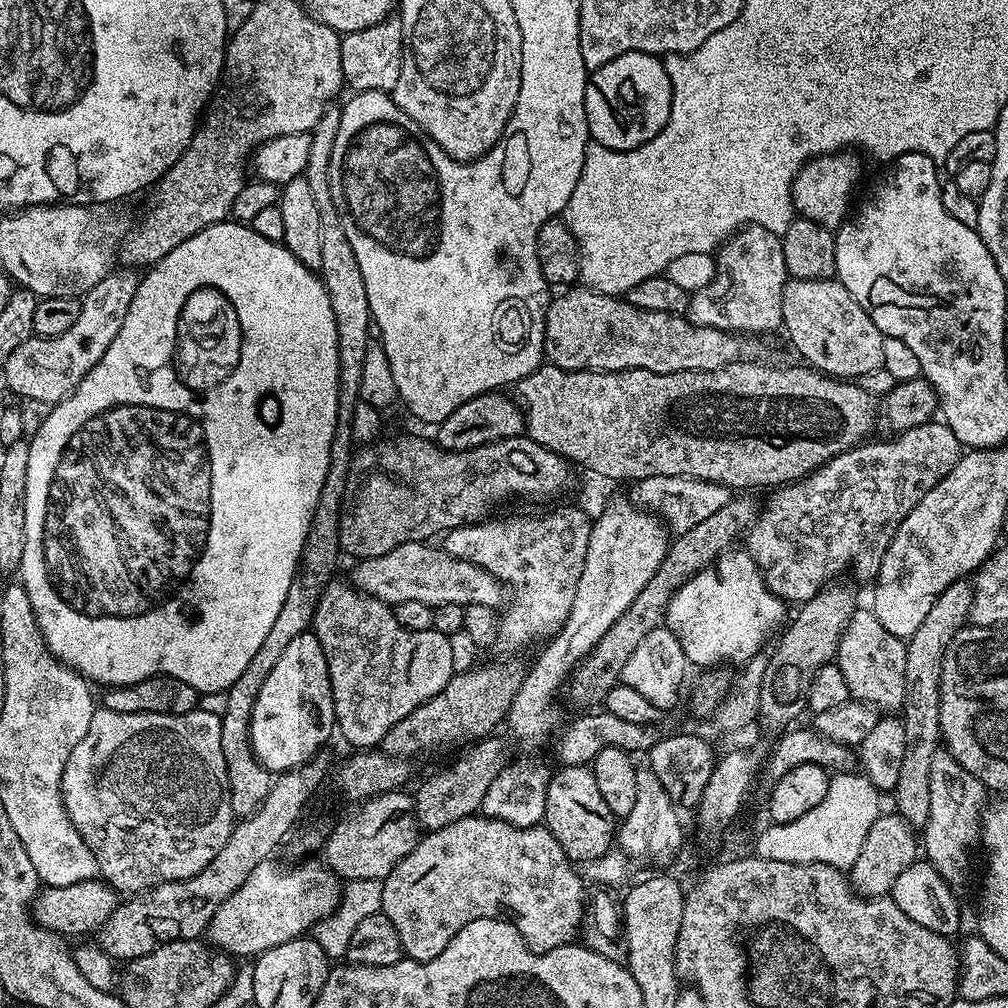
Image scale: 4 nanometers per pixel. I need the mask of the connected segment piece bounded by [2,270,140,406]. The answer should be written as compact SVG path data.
M113 270L108 273L98 286L90 293L92 304L81 303L78 322L66 330L66 334L58 334L54 338L33 336L31 340L22 342L10 358L2 366L4 380L8 388L16 396L24 400L33 400L36 404L51 406L59 400L65 400L69 394L94 370L94 366L110 350L110 342L122 330L122 322L126 322L126 310L134 302L134 290L138 290L140 276L132 270Z

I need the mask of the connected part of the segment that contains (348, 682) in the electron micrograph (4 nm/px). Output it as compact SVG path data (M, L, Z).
M333 582L324 587L322 598L318 598L318 608L312 619L311 631L315 632L322 644L322 654L326 656L326 666L330 674L330 690L334 698L336 715L335 731L356 750L372 750L383 745L386 734L410 710L418 710L422 702L434 698L446 682L453 676L450 662L450 642L441 632L430 630L410 630L398 622L395 611L378 598L355 594L351 583Z

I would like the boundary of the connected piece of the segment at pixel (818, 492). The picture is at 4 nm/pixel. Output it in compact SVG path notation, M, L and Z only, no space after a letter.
M929 422L922 426L914 426L910 430L893 435L888 439L892 440L880 440L877 444L861 442L856 447L850 449L849 452L843 452L832 460L828 460L821 468L817 468L816 471L811 472L803 480L797 480L795 484L785 484L777 487L769 495L773 496L769 498L768 505L764 504L759 509L759 516L746 532L746 540L748 538L746 550L754 558L754 562L760 568L760 573L764 576L766 586L775 596L779 596L785 602L809 600L814 598L814 594L818 594L837 578L843 577L840 575L847 568L852 568L853 574L860 580L875 581L878 570L882 566L882 558L886 558L888 544L894 538L898 526L902 526L902 522L908 517L910 510L914 510L914 506L918 506L918 502L922 502L922 498L926 498L926 494L930 490L934 490L934 486L938 486L938 482L942 482L942 478L946 478L946 474L950 474L950 470L954 470L954 466L960 461L962 455L962 445L958 442L958 438L954 438L954 430L950 430L948 425L943 422Z

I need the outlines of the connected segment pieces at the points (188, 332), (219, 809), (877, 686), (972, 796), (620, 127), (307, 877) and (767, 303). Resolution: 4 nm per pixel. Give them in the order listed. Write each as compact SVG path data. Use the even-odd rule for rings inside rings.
M196 284L196 288L184 296L184 304L180 304L180 316L176 316L176 338L170 357L172 376L176 376L180 383L208 384L207 367L212 368L217 364L221 370L228 368L224 356L228 356L227 352L236 352L232 344L236 344L240 337L239 311L230 305L227 293L213 284ZM220 340L222 348L212 351Z
M97 707L94 718L90 718L90 727L82 737L82 742L78 742L78 746L70 750L66 770L62 770L60 793L70 822L74 822L78 834L82 834L82 838L94 854L99 875L120 894L143 892L144 889L153 888L162 882L174 882L198 874L202 866L210 866L210 862L214 862L214 854L218 854L218 850L226 846L226 838L230 838L234 827L234 813L230 806L226 782L226 758L222 754L222 722L215 711L212 713L197 710L186 714L118 714L118 710Z
M871 610L852 613L840 644L836 647L834 663L841 670L853 701L884 714L903 709L906 694L906 643L901 637L890 634L890 630L878 622Z
M937 748L930 758L930 818L922 829L922 852L950 885L959 886L972 868L971 848L980 844L980 821L986 807L984 796L984 784L956 761L947 748Z
M631 52L618 54L614 62L591 69L584 105L588 134L595 143L625 152L650 142L670 118L672 87L663 59L645 52Z
M272 858L258 862L246 882L214 910L214 918L208 923L207 943L232 958L255 958L274 946L282 946L282 942L311 933L319 920L326 919L340 905L342 881L327 864L308 859L312 858L304 858L293 868L283 868Z
M746 224L740 231L729 236L715 253L716 273L706 287L691 293L688 298L686 318L694 326L717 328L723 332L756 334L752 332L772 332L783 325L782 290L789 282L786 258L782 258L782 242L770 230L757 224Z

